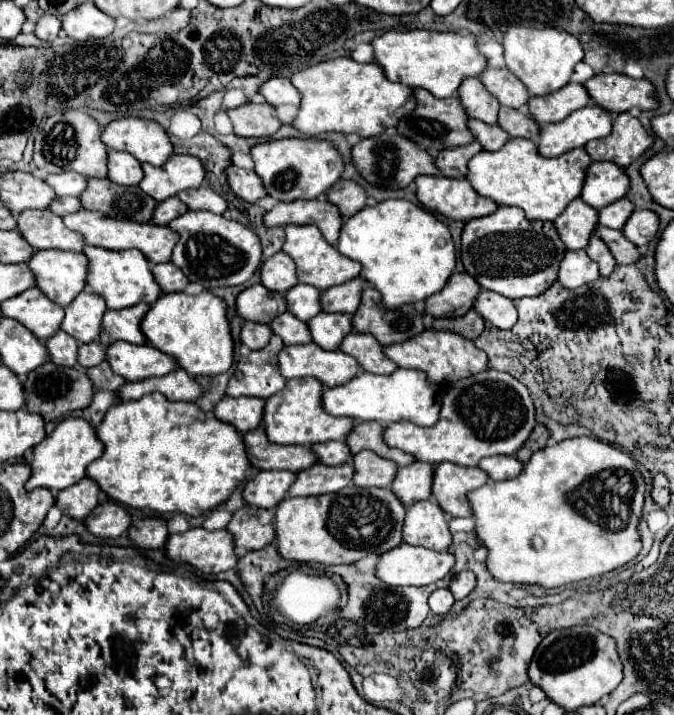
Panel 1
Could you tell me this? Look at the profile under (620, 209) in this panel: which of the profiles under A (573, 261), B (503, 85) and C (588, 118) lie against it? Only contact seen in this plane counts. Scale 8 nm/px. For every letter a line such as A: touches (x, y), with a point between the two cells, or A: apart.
A: apart
B: apart
C: apart

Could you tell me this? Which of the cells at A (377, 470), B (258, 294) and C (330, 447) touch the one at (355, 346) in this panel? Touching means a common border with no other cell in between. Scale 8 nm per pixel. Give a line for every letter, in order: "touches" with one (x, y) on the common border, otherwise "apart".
A: apart
B: apart
C: apart

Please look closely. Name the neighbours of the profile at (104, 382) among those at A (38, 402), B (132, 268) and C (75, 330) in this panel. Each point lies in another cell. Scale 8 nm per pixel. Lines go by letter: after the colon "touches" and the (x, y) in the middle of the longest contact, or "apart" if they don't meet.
A: touches (90, 379)
B: apart
C: apart

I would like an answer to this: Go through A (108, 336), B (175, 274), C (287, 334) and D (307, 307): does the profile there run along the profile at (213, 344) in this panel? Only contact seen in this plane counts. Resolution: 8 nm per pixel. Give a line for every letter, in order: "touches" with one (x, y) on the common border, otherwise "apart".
A: touches (141, 327)
B: touches (175, 291)
C: apart
D: apart

